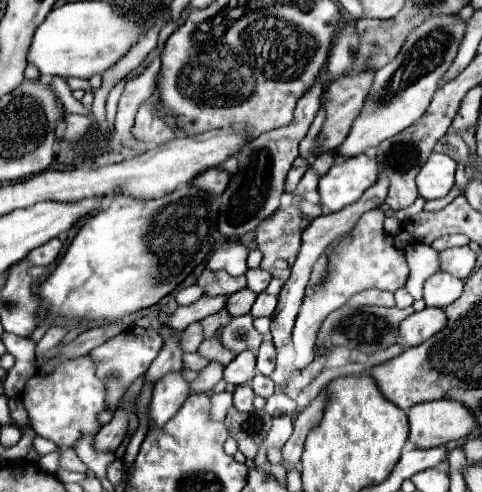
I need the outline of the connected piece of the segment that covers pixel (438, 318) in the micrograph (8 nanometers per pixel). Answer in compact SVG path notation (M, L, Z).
M426 307L418 313L412 313L400 323L398 329L398 343L402 347L416 347L430 339L434 333L438 333L446 325L446 315L442 309Z

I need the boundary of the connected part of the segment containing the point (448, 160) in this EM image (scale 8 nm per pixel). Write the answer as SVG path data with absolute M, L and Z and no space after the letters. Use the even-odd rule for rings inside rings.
M432 153L416 177L418 193L424 199L444 197L454 185L456 161L444 153Z

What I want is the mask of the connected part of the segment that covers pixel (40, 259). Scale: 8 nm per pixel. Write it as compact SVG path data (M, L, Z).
M52 239L52 241L48 241L48 243L44 243L44 245L36 247L36 249L32 249L32 251L28 253L28 259L30 259L34 265L46 265L46 267L48 267L48 265L52 265L52 263L58 259L60 249L62 249L60 239Z

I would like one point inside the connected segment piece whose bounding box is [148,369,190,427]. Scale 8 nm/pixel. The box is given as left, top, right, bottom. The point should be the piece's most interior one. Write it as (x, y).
(170, 392)

